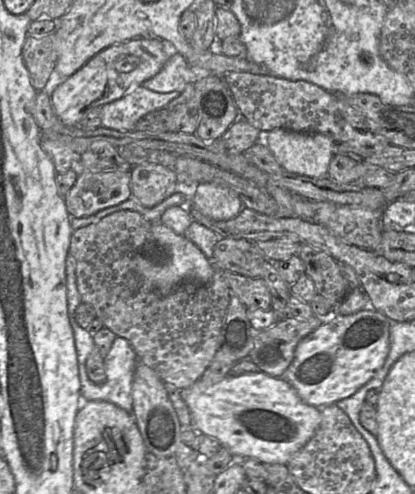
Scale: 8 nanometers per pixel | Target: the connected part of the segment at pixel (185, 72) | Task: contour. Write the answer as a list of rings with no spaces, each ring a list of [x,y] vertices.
[[[178,52],[176,58],[170,62],[169,67],[146,80],[142,85],[158,93],[169,93],[172,91],[182,92],[186,85],[197,80],[199,72],[192,69],[187,60]]]

